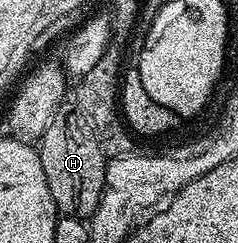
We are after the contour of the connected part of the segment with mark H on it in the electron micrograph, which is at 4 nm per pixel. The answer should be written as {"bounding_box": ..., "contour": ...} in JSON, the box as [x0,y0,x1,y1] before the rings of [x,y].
{"bounding_box":[37,110,107,218],"contour":[[[78,110],[56,112],[45,134],[38,141],[37,151],[56,209],[64,216],[90,218],[101,202],[107,160],[86,116]]]}

